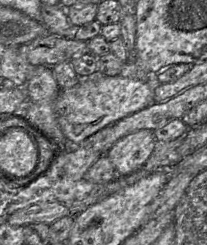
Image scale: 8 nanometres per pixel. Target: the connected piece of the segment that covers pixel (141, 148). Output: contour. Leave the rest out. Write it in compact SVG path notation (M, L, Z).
M138 130L119 139L106 153L118 176L138 171L154 150L154 131Z

